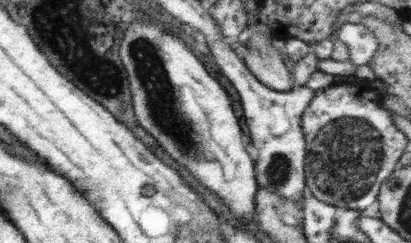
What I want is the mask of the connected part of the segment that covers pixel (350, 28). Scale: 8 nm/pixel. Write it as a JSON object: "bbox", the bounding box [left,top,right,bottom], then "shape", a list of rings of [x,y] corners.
{"bbox":[332,23,379,65],"shape":[[[361,23],[339,25],[332,38],[337,38],[347,45],[349,60],[355,65],[368,64],[379,47],[375,34]]]}

